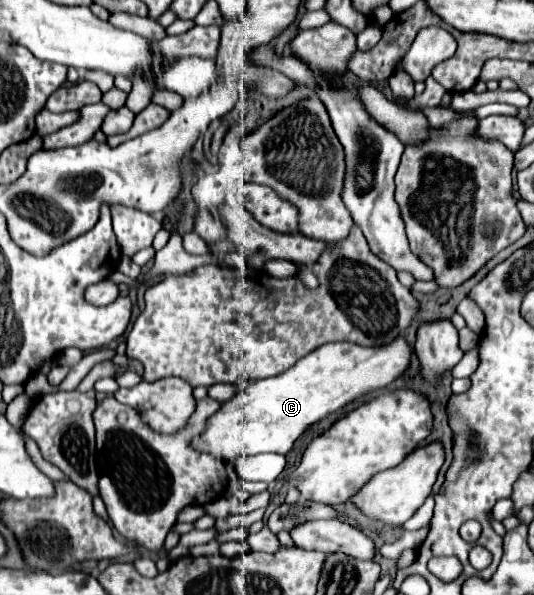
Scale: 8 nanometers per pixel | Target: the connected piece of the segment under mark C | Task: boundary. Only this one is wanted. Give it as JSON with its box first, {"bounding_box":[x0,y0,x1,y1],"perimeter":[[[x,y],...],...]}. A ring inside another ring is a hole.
{"bounding_box":[195,336,413,460],"perimeter":[[[397,336],[391,344],[383,348],[363,348],[359,344],[351,342],[331,342],[317,350],[313,350],[307,358],[301,358],[291,370],[277,374],[273,378],[257,380],[251,384],[251,388],[241,390],[233,400],[225,402],[217,414],[211,416],[207,430],[195,440],[195,446],[201,452],[211,452],[213,456],[219,456],[223,460],[235,460],[239,456],[253,456],[261,452],[277,452],[287,454],[293,446],[293,442],[315,422],[327,418],[329,414],[337,412],[351,400],[363,396],[365,392],[381,390],[393,380],[397,380],[411,364],[413,348],[405,340],[405,336]]]}

